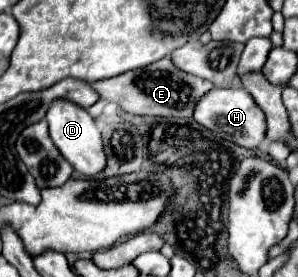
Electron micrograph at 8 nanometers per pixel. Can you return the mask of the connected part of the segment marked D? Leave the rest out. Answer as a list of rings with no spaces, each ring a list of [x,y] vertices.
[[[60,100],[60,102],[52,104],[52,108],[48,110],[46,122],[50,126],[50,138],[52,138],[54,146],[60,150],[60,154],[72,164],[72,168],[78,174],[82,174],[86,178],[94,178],[96,174],[100,174],[106,168],[106,154],[104,154],[100,132],[84,108],[72,104],[72,102]]]

